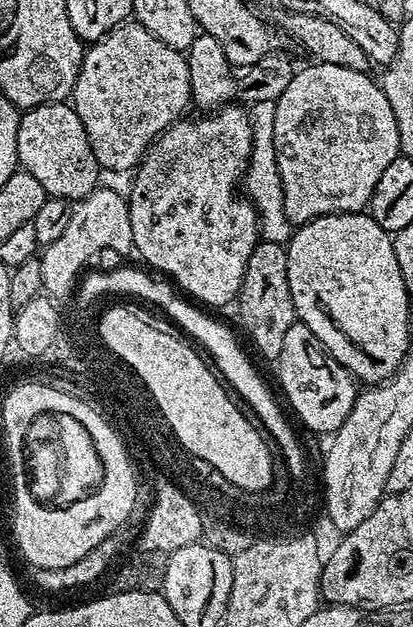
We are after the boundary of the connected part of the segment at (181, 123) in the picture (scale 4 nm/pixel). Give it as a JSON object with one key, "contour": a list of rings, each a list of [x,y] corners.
{"contour":[[[230,104],[212,111],[208,116],[197,116],[201,118],[189,117],[174,122],[153,141],[132,175],[133,187],[127,190],[127,201],[133,249],[138,255],[141,253],[146,267],[162,270],[157,271],[162,275],[170,274],[165,276],[172,279],[190,299],[206,302],[201,303],[206,307],[225,306],[228,302],[230,305],[241,292],[247,260],[251,260],[251,252],[259,241],[257,209],[239,193],[249,166],[253,127],[246,107],[241,104]]]}

